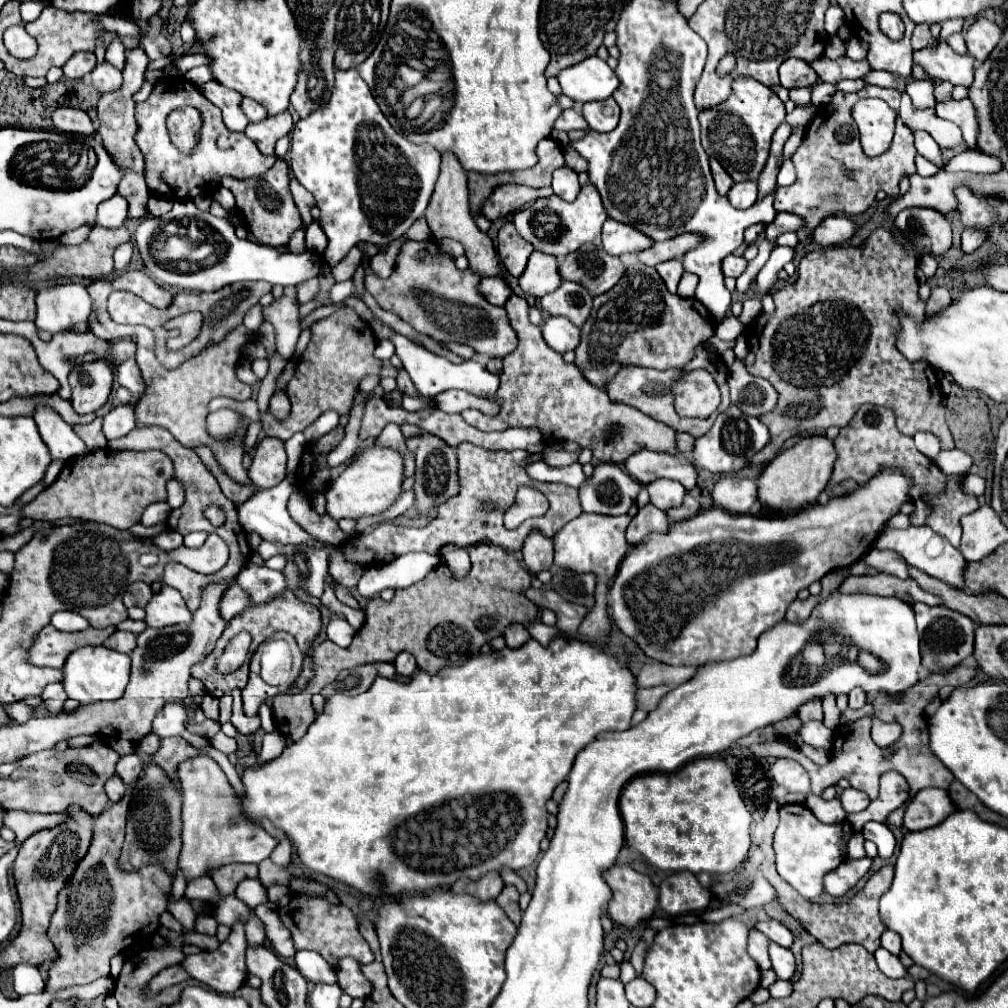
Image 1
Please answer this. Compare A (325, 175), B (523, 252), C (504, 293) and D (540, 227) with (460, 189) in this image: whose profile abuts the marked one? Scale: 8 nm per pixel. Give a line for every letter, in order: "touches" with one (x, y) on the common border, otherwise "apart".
A: touches (434, 185)
B: touches (496, 253)
C: touches (491, 275)
D: apart

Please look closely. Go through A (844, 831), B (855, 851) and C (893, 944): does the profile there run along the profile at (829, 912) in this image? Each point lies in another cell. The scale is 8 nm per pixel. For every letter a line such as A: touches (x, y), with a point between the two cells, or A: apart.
A: touches (797, 892)
B: apart
C: touches (880, 937)

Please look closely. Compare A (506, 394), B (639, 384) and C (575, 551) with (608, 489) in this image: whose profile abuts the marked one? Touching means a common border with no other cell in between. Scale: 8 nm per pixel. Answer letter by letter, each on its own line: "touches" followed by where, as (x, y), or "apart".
A: touches (611, 462)
B: apart
C: touches (605, 514)

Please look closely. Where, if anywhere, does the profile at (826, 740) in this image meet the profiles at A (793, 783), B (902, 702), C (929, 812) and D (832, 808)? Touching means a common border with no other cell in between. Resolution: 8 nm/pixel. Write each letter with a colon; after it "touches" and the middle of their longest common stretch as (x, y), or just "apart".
A: apart
B: touches (833, 740)
C: apart
D: apart

